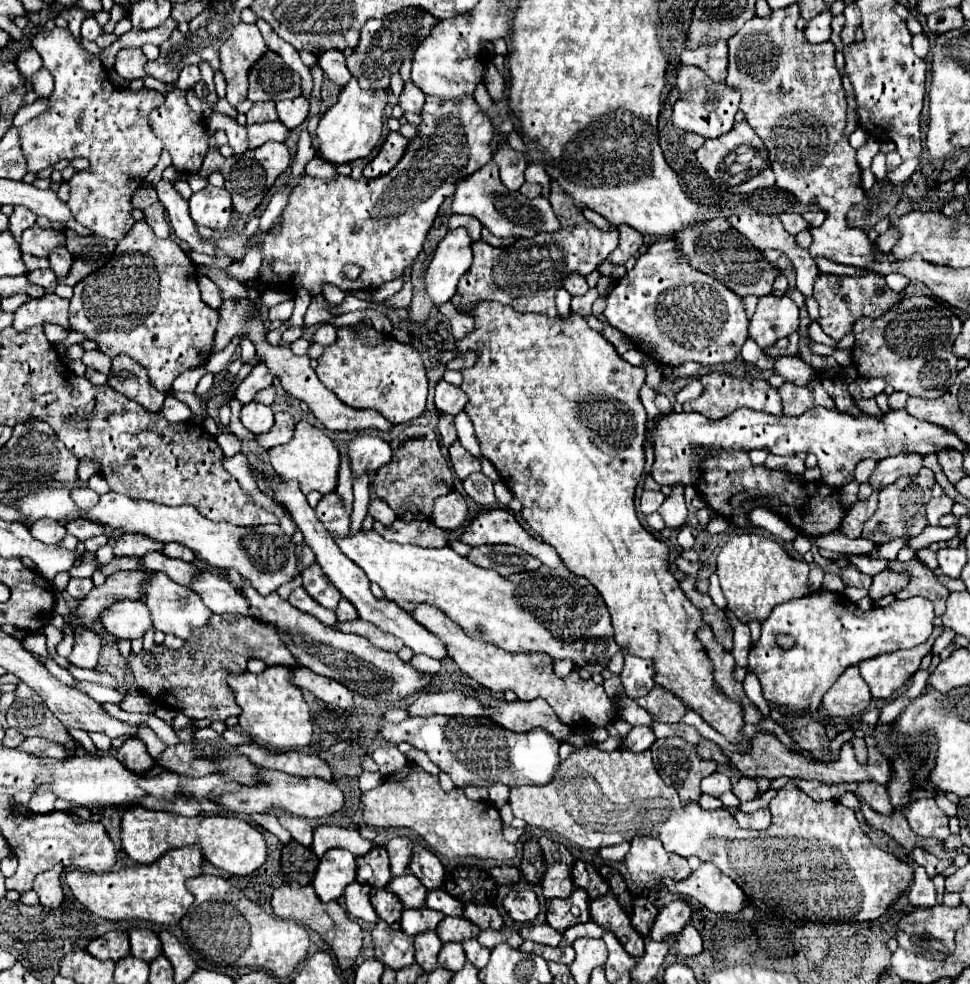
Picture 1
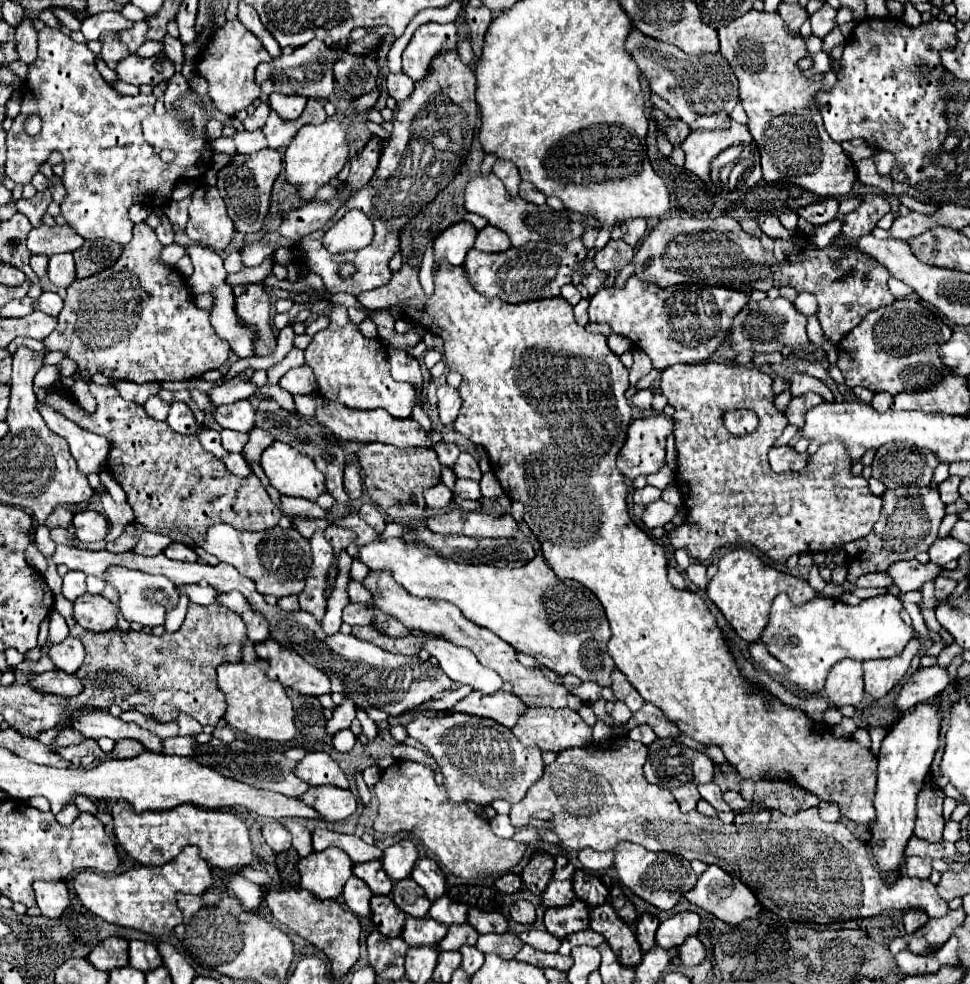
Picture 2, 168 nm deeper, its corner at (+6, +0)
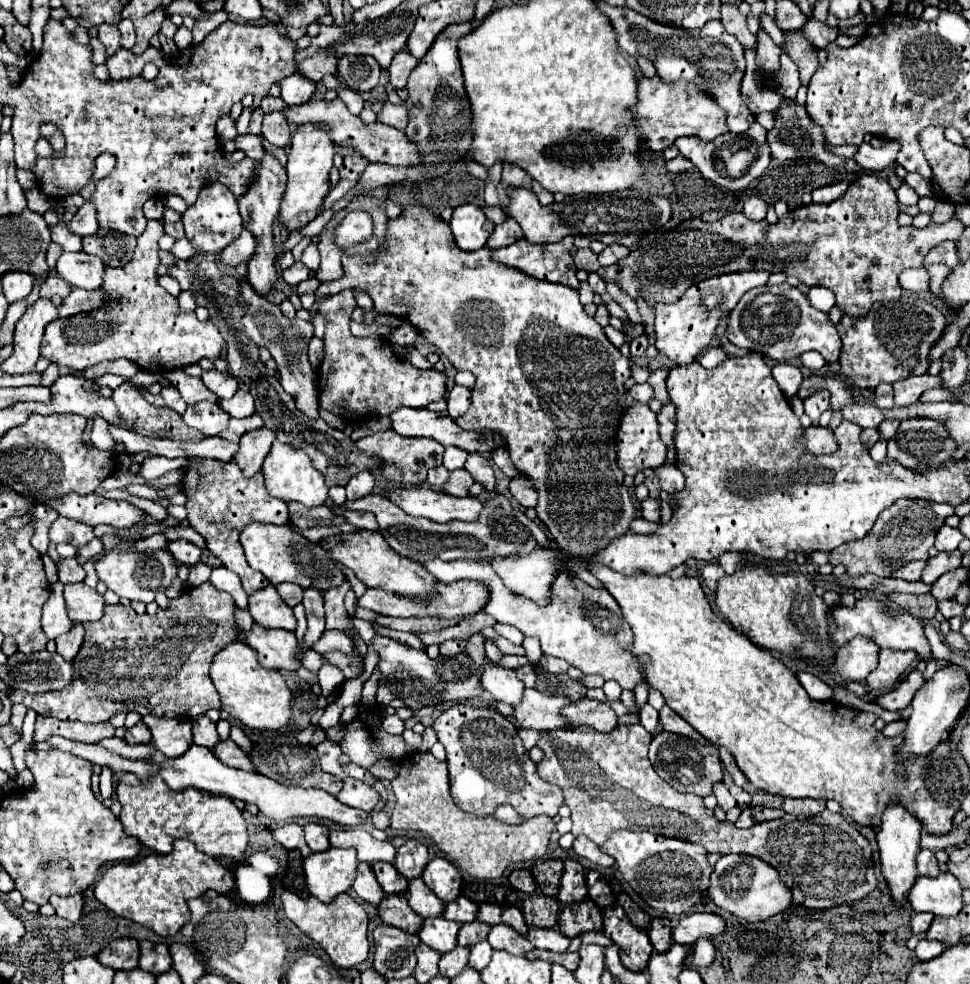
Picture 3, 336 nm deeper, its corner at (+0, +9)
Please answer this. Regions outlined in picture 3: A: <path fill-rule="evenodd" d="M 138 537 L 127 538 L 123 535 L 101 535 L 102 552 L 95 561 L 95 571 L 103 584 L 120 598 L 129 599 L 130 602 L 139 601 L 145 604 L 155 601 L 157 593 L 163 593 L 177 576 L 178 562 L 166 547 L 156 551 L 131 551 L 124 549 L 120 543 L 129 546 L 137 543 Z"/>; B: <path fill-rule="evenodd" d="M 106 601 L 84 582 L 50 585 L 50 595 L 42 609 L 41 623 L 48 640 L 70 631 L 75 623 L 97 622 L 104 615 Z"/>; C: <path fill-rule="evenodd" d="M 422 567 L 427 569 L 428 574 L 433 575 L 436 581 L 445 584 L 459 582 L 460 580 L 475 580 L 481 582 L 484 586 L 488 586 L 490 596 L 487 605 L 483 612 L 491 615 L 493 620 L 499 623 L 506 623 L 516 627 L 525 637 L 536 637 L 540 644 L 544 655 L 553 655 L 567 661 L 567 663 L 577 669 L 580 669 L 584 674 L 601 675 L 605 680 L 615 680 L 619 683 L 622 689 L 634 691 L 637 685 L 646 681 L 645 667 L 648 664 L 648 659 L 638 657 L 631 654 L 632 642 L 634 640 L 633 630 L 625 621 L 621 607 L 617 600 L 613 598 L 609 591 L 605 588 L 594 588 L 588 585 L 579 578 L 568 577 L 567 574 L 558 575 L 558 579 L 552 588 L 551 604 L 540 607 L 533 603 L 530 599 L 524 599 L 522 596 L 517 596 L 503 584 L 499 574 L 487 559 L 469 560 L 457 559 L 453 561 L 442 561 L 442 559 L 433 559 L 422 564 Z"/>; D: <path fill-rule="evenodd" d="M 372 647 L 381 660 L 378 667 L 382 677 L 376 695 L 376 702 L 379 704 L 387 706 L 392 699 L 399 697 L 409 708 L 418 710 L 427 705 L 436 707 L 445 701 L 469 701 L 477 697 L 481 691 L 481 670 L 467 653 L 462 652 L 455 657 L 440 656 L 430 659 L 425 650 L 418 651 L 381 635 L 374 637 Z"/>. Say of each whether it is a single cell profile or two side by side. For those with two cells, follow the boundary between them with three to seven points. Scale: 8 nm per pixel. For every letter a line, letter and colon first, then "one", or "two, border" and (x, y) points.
A: one
B: two, border (64, 585), (62, 597), (66, 614), (73, 624)
C: one
D: one

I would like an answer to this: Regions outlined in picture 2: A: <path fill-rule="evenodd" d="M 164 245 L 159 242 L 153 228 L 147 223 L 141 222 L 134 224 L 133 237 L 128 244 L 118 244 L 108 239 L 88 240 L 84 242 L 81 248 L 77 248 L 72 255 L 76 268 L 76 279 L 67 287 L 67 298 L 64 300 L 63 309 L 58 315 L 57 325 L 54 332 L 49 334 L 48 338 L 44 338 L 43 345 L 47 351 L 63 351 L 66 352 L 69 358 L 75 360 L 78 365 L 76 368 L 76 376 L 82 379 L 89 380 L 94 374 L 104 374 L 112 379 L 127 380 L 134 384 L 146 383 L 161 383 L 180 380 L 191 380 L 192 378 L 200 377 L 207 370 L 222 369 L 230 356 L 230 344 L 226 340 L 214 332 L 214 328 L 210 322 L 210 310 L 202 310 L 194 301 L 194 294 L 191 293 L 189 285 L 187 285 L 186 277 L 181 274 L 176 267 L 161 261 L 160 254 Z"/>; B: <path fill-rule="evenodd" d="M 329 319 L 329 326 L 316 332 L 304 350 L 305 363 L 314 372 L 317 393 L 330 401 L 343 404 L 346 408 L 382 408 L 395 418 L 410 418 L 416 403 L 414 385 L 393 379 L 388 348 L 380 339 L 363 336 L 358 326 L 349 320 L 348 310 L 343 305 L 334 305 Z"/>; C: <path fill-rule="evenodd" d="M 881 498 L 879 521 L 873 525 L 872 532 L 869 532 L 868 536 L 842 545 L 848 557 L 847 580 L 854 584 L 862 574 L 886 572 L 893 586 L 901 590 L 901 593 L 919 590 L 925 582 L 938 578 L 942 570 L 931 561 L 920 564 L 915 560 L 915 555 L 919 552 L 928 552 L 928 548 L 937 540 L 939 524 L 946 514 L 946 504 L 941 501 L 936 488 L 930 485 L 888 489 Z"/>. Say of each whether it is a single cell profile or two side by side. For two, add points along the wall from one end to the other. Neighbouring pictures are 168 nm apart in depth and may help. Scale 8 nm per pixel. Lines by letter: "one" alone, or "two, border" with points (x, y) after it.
A: two, border (122, 245), (120, 253), (108, 267), (96, 274), (76, 279)
B: one
C: two, border (914, 559), (896, 561), (886, 571)

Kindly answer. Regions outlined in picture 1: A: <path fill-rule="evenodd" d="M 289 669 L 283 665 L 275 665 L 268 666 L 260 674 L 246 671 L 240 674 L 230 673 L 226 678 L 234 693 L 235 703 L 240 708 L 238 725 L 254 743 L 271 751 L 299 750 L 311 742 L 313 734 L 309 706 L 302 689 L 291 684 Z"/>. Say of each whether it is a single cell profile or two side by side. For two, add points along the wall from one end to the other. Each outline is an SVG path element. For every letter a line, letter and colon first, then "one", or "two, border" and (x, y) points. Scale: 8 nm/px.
A: one

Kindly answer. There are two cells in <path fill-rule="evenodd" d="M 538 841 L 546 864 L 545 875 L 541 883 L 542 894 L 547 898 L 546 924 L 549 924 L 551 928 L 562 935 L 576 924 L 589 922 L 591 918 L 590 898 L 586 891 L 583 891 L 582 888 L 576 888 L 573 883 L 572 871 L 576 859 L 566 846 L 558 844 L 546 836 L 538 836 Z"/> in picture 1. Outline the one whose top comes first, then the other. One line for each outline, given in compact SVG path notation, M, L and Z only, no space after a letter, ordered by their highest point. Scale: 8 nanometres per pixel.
M538 836L538 841L546 864L545 875L541 883L542 894L547 899L569 898L576 889L572 879L576 859L564 844L558 844L546 836Z
M582 888L574 889L566 899L547 899L546 924L560 932L561 935L576 924L589 922L590 898Z

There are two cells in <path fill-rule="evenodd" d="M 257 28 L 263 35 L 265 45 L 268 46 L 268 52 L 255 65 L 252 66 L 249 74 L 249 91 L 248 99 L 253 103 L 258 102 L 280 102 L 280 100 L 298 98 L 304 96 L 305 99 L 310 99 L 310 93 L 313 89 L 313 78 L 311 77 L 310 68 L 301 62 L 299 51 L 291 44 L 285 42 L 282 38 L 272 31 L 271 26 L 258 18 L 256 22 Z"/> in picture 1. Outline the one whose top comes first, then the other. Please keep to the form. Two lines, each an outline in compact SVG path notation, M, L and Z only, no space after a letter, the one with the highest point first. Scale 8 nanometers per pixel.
M262 18L257 19L256 26L261 31L261 35L263 35L265 45L268 46L268 51L275 52L276 55L281 56L287 67L298 73L302 81L302 96L305 99L310 99L310 93L313 89L313 78L311 77L311 72L309 72L310 68L301 62L299 51L282 38L279 38L272 31L271 26L265 20L262 20Z
M265 52L252 66L248 79L248 99L253 103L276 103L302 95L300 76L288 68L283 58L275 52Z

